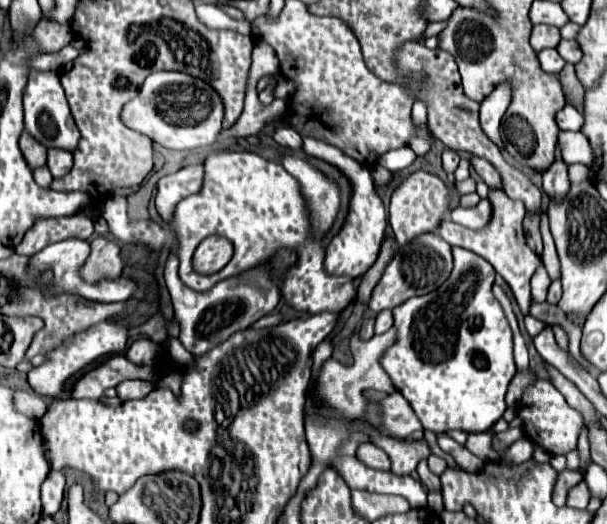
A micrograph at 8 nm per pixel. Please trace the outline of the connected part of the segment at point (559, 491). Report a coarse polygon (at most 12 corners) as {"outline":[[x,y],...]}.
{"outline":[[563,470],[553,486],[553,500],[563,504],[567,490],[581,482],[579,470]]}

